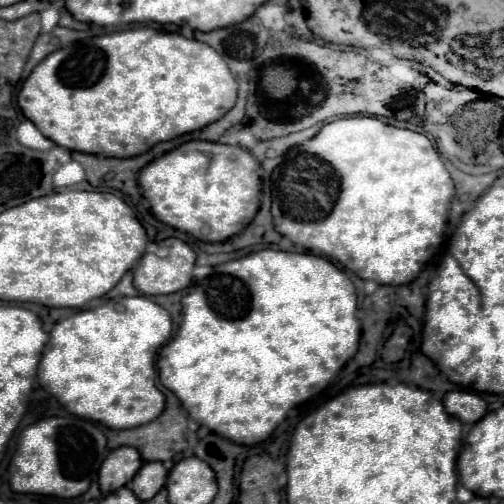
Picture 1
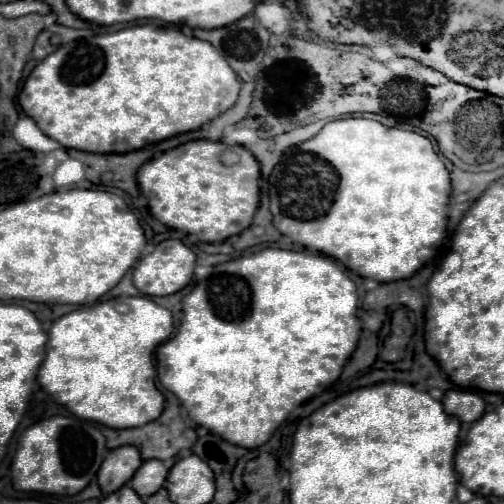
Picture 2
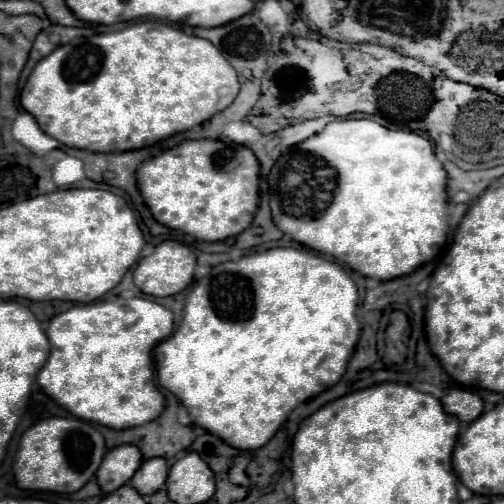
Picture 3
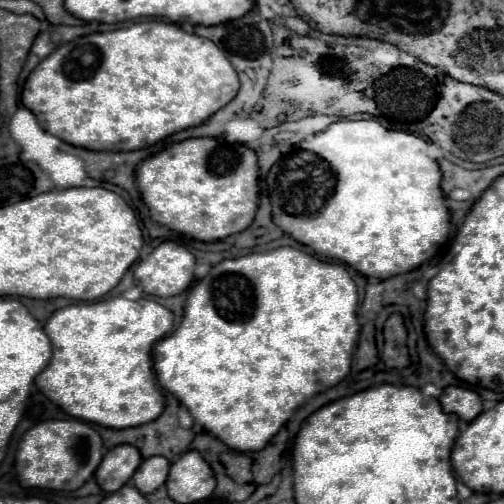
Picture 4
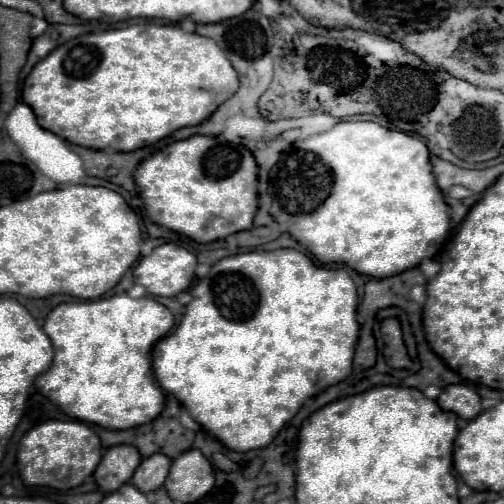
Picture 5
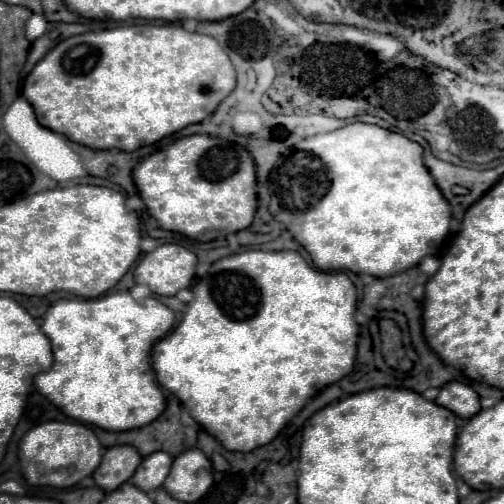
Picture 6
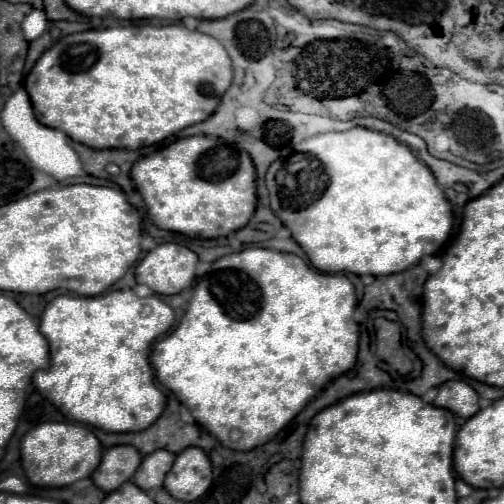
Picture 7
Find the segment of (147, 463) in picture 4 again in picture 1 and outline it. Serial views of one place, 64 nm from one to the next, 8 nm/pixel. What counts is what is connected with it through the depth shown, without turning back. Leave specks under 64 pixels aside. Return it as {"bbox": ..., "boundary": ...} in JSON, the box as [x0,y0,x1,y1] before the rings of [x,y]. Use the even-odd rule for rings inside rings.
{"bbox":[128,462,168,502],"boundary":[[[144,462],[140,472],[128,484],[128,488],[144,502],[154,498],[160,492],[160,488],[166,482],[166,476],[168,476],[168,470],[162,466],[162,462]]]}

